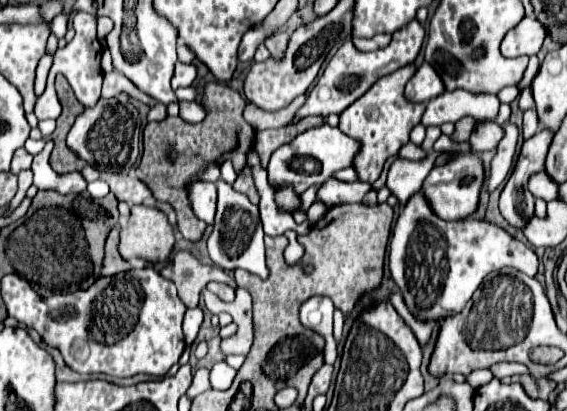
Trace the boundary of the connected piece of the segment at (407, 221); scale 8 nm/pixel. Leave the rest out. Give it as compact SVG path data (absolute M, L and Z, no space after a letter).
M416 192L402 206L394 224L388 266L410 312L422 320L442 320L454 312L462 312L480 282L494 270L512 266L528 276L536 276L538 256L500 226L476 218L466 222L446 222L438 218L434 210L430 210L426 196Z

